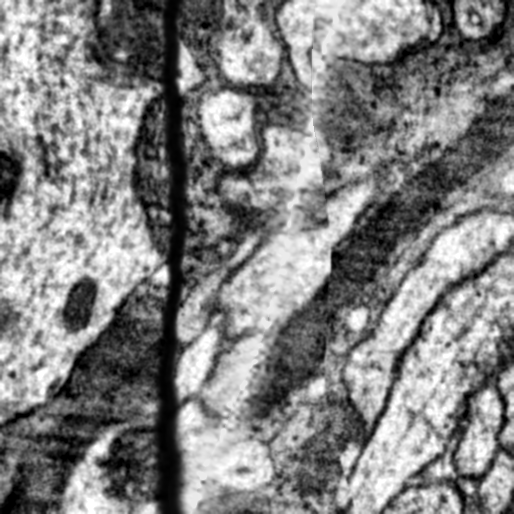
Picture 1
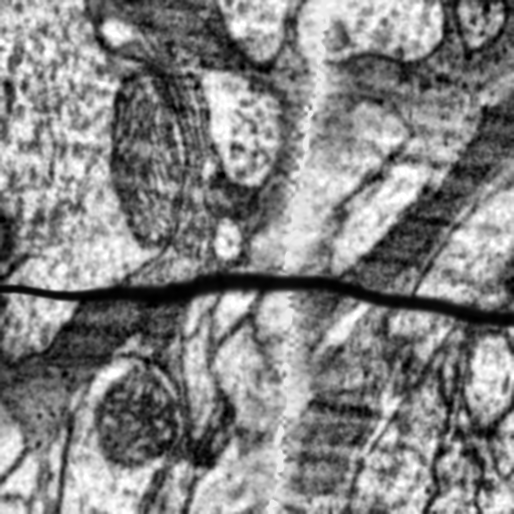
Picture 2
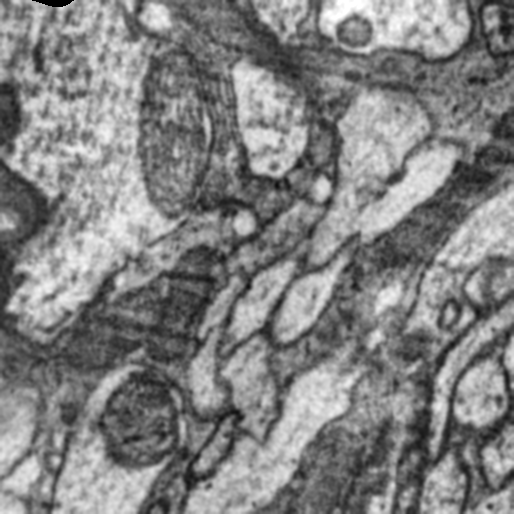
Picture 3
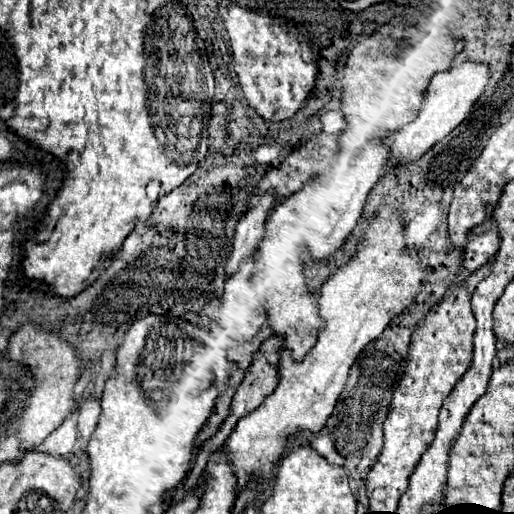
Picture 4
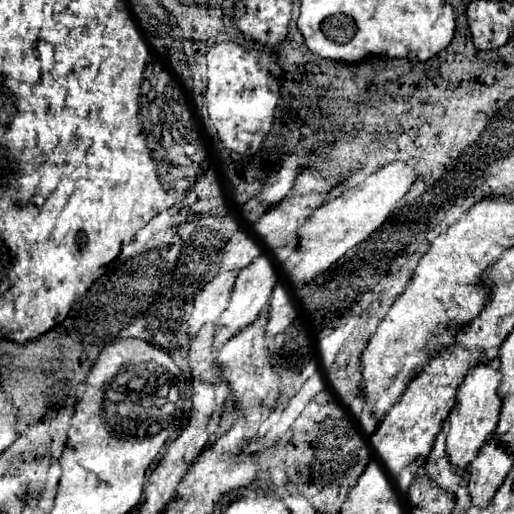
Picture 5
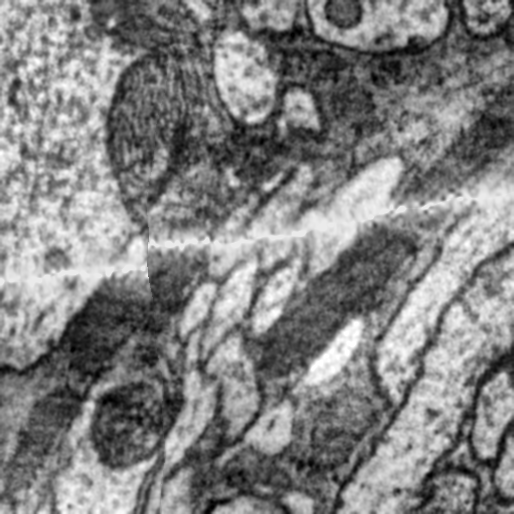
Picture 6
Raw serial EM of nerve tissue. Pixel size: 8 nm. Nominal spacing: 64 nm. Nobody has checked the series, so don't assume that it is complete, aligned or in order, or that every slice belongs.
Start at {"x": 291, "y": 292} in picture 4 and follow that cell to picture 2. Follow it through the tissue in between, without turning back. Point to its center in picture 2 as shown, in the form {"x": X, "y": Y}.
{"x": 238, "y": 364}

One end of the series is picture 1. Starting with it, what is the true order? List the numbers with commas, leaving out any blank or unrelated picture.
1, 6, 5, 2, 3, 4

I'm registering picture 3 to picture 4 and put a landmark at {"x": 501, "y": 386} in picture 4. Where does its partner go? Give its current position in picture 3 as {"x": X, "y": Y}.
{"x": 455, "y": 457}

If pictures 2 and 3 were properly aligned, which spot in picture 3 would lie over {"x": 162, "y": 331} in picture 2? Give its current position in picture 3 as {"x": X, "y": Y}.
{"x": 163, "y": 351}

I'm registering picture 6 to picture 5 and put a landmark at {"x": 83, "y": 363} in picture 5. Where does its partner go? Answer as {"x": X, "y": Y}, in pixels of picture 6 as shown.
{"x": 81, "y": 380}

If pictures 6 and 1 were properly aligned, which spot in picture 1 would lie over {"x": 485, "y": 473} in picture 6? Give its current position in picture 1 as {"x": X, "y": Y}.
{"x": 474, "y": 476}

